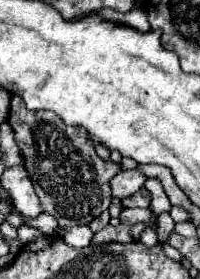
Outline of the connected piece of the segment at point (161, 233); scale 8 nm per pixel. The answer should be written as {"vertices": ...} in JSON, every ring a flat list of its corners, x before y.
{"vertices":[[163,212,157,217,158,239,160,243,166,243,166,239,170,233,174,231,175,222,169,212]]}

